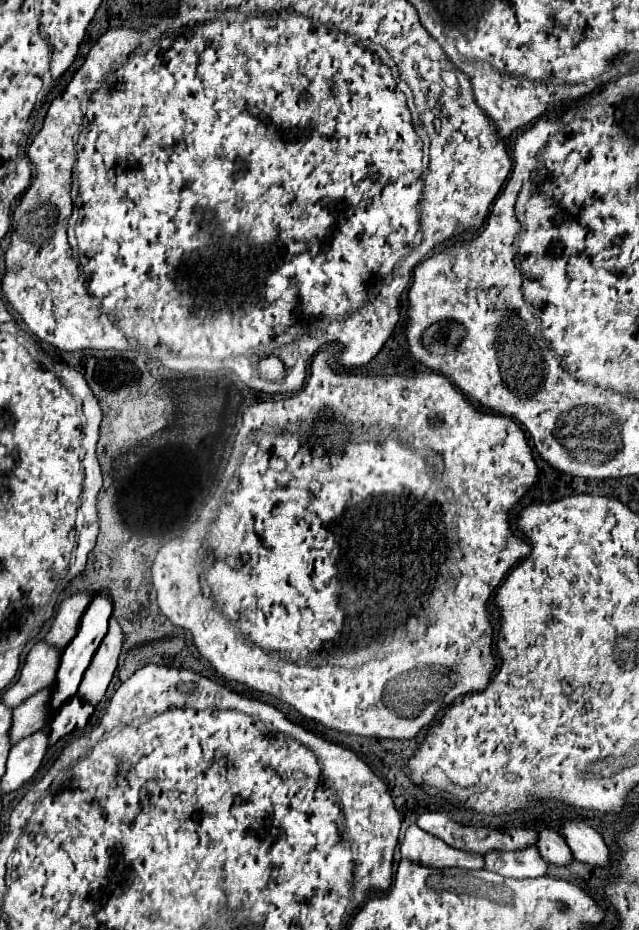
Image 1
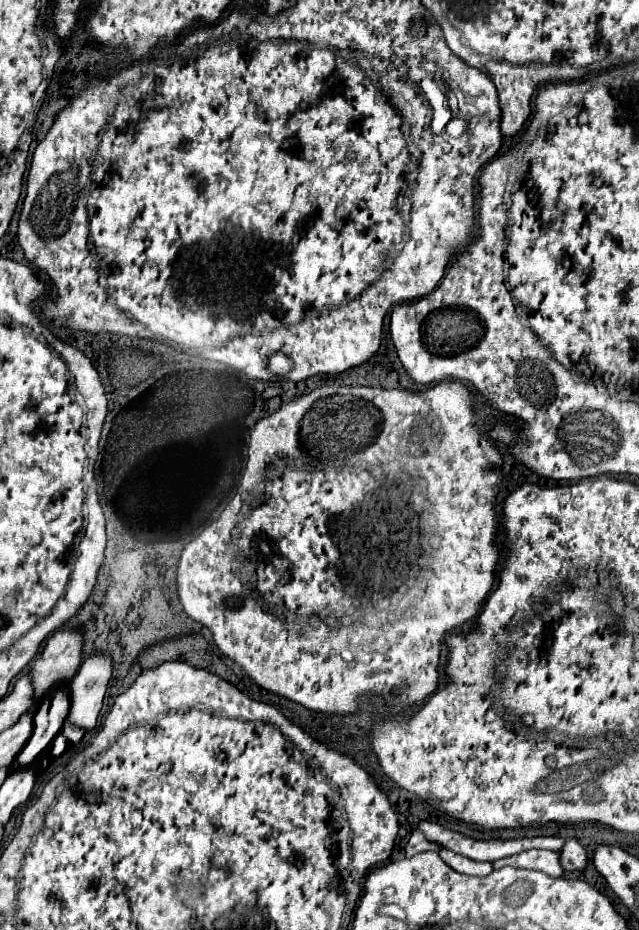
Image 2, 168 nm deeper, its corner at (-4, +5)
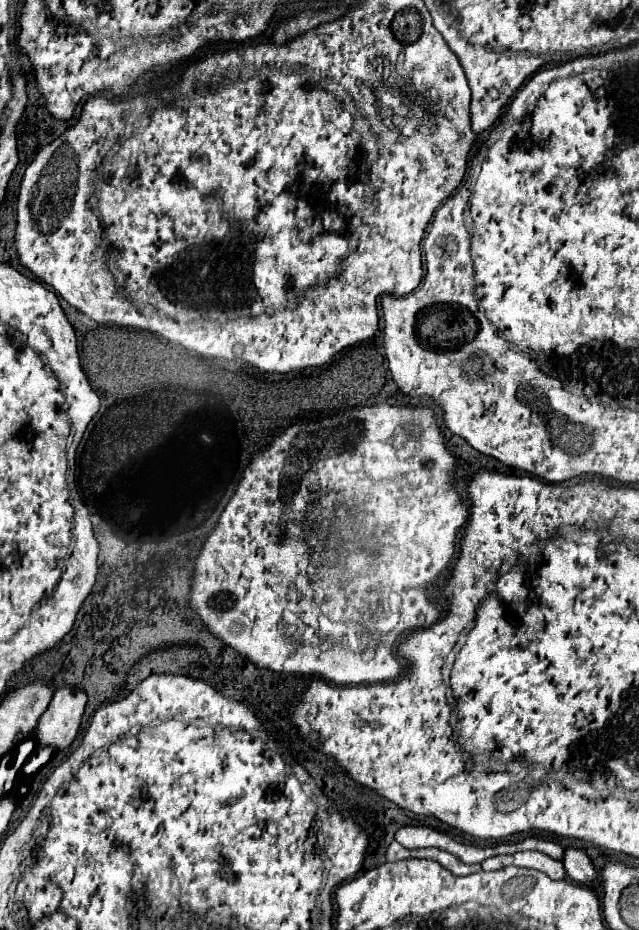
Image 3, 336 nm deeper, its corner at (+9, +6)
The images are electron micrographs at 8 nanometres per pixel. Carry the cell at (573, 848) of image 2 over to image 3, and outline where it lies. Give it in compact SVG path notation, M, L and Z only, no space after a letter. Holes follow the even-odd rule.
M567 848L565 854L563 854L563 866L565 866L565 872L571 880L575 882L589 882L597 876L591 860L581 852L581 850L575 850L575 848Z

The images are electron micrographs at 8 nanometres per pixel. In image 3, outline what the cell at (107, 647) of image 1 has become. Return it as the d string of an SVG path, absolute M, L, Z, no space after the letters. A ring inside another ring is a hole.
M71 686L59 688L35 728L37 744L53 746L57 750L67 748L79 732L85 704L85 690L73 690Z

